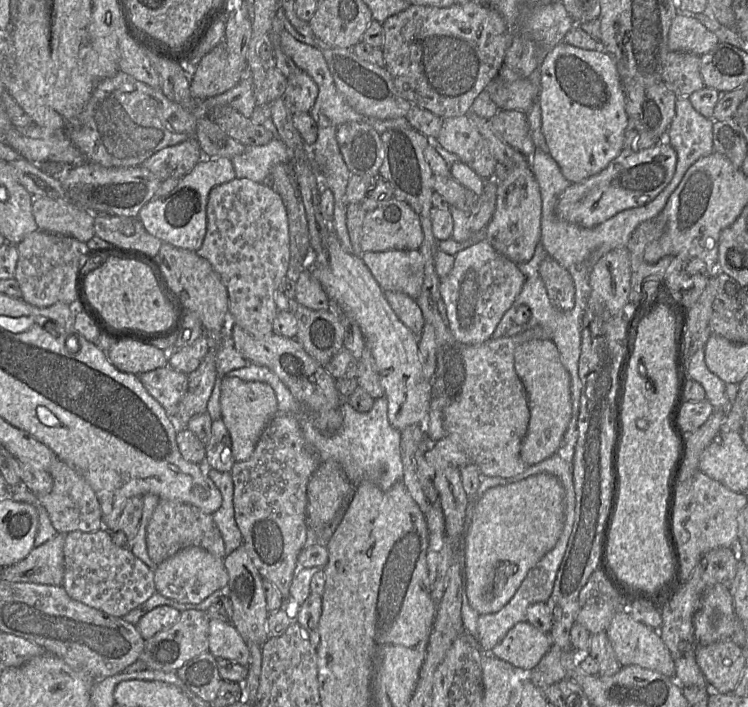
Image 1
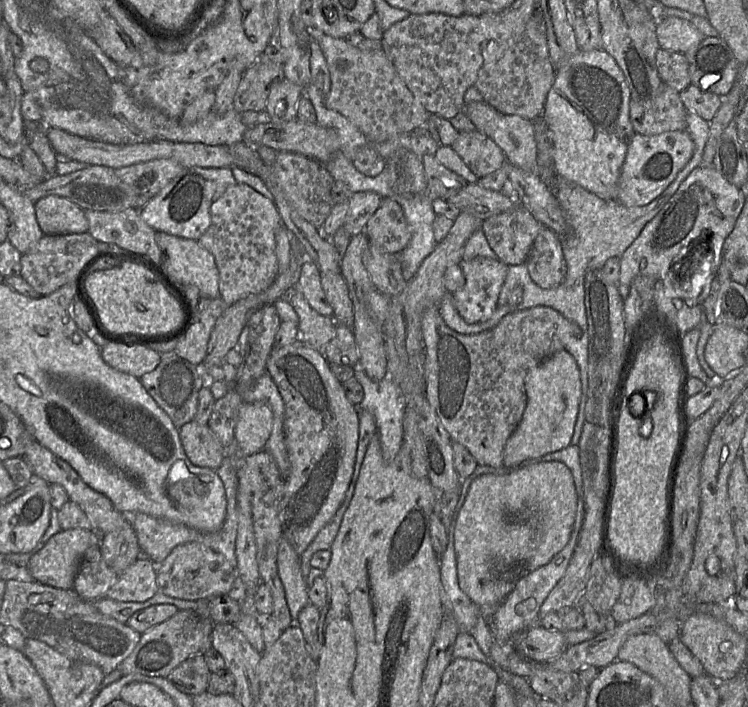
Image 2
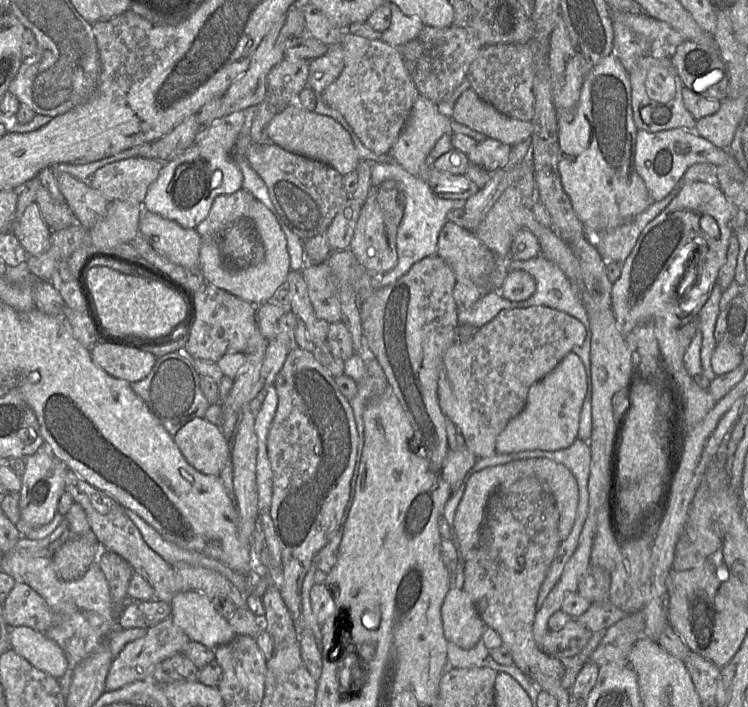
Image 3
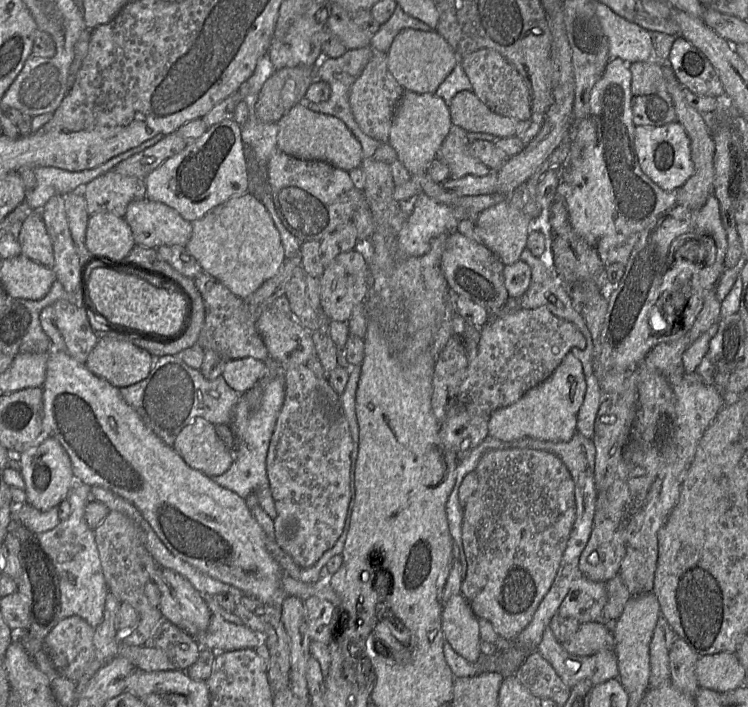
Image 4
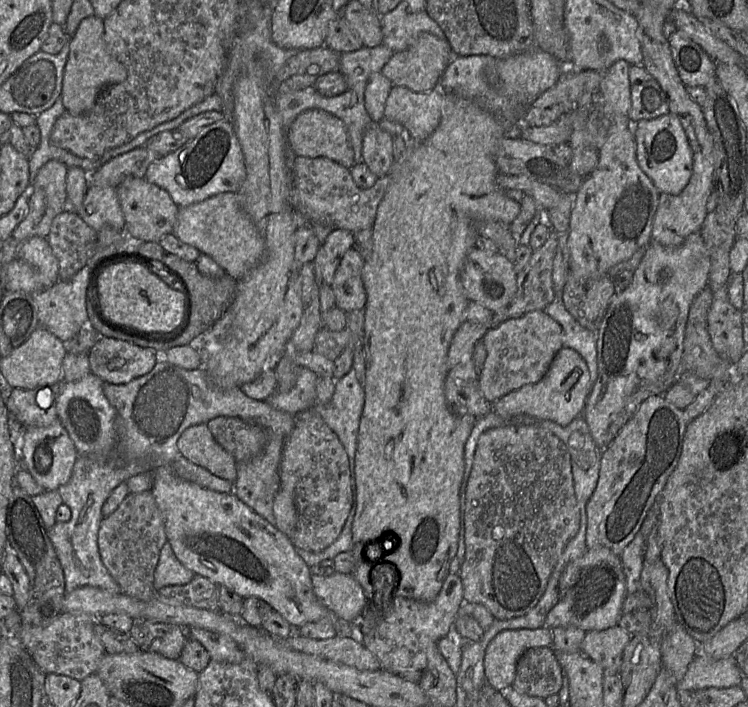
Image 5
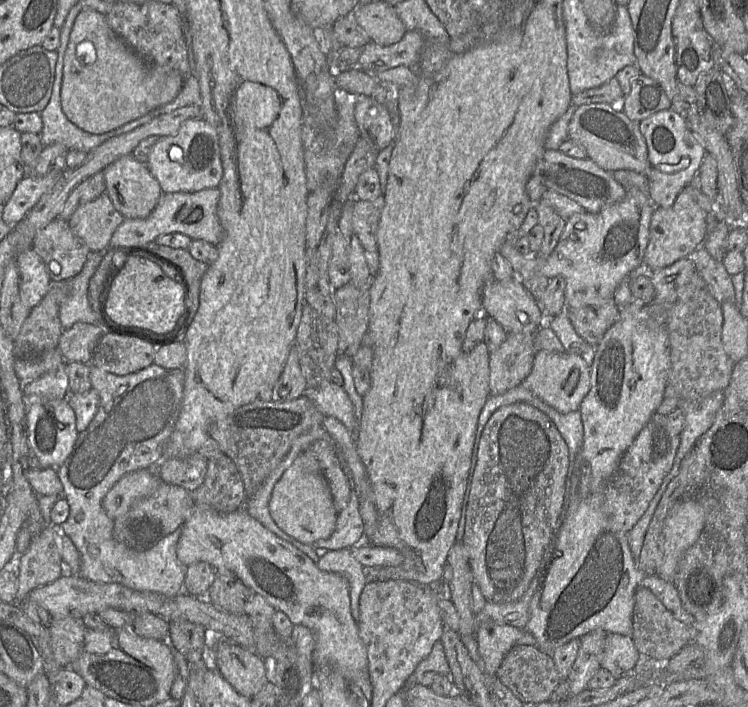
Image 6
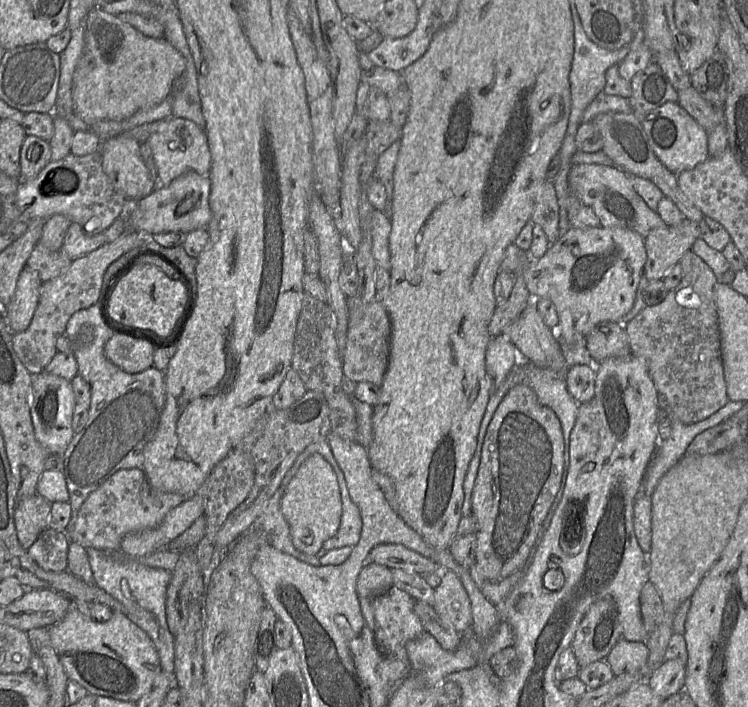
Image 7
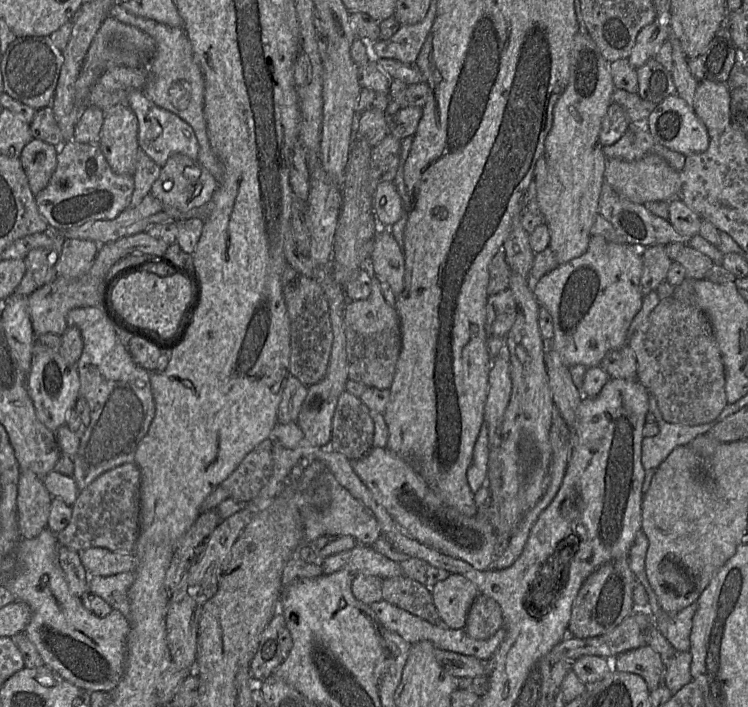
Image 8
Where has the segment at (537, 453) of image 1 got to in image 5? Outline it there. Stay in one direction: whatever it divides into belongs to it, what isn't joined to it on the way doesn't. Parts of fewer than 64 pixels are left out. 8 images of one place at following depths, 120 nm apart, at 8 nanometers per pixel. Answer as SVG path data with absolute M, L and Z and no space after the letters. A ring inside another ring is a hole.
M563 347L555 355L547 373L538 382L526 384L505 395L492 405L492 411L503 419L531 416L539 420L550 420L567 426L582 415L592 386L586 362L575 350Z

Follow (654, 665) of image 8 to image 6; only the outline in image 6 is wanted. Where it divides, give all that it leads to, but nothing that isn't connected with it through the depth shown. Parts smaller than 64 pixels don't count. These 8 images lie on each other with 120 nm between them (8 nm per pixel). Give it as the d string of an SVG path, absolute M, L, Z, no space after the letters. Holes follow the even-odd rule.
M607 633L601 668L609 671L616 680L632 673L640 657L631 637Z

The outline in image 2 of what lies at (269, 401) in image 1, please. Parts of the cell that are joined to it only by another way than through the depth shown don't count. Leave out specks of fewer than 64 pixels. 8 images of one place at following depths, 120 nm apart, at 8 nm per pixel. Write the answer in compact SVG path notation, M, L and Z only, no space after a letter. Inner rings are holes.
M243 403L234 429L238 455L247 457L264 449L272 426L273 413L266 403Z

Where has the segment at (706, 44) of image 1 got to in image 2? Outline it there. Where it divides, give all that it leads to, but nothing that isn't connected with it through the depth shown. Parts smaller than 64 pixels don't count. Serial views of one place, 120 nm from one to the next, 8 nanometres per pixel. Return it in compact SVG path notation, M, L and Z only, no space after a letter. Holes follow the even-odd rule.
M663 17L657 21L656 37L660 49L684 54L705 36L685 19Z

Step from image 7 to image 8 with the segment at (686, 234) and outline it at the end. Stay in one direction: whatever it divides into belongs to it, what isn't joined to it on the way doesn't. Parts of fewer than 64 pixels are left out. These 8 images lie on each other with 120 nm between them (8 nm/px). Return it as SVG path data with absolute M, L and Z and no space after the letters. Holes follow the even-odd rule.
M665 245L648 246L641 251L643 271L641 276L642 295L655 291L657 286L666 280L673 262L666 253Z

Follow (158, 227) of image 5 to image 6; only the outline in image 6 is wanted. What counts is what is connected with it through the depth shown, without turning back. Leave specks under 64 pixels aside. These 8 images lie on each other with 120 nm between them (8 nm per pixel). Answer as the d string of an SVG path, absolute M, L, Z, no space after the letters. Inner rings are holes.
M132 154L118 158L102 171L106 182L105 192L124 218L147 217L163 194L158 181L150 173L146 163L138 161Z

